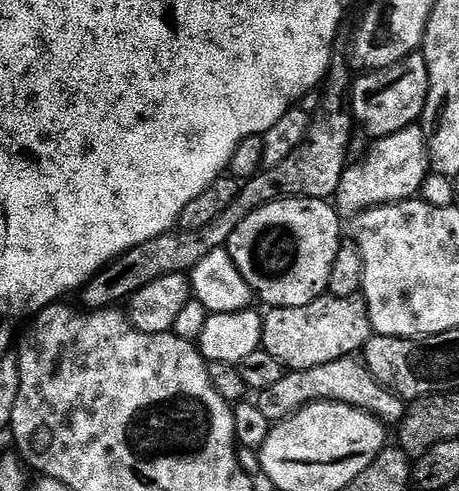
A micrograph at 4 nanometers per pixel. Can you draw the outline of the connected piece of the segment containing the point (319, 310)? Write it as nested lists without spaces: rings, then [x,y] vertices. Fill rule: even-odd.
[[[320,294],[309,305],[277,307],[266,312],[263,320],[263,346],[284,368],[292,371],[313,369],[329,361],[354,356],[372,338],[367,303],[362,294]]]

